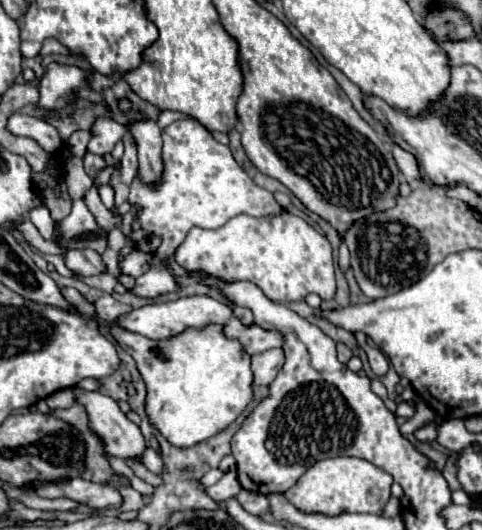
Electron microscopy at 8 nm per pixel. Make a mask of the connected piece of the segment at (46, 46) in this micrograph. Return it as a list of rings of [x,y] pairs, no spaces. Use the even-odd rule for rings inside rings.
[[[48,38],[44,41],[40,54],[48,55],[48,54],[64,54],[64,55],[72,55],[72,53],[66,48],[62,46],[56,38]]]

